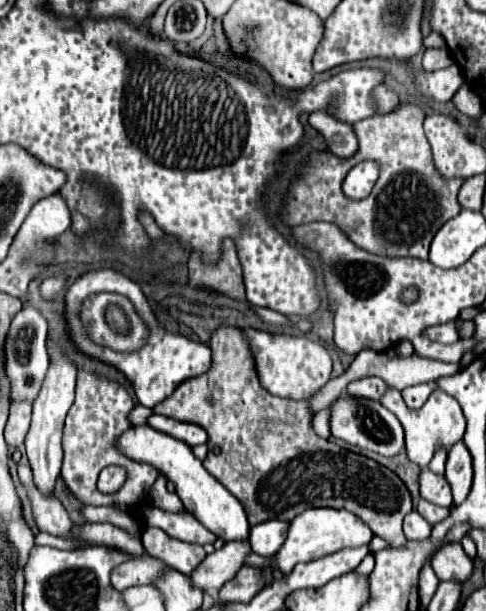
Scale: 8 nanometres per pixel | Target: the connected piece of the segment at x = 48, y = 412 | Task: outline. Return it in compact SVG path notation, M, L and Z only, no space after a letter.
M51 343L49 345L49 355L51 355L51 367L47 371L47 379L41 387L39 397L33 403L33 421L31 429L25 437L25 447L27 447L27 457L33 469L35 483L41 491L53 493L53 485L59 477L61 471L61 459L63 459L63 449L61 449L61 433L63 433L63 423L69 407L73 405L73 393L75 393L75 367L69 363L65 355L59 353L59 349Z

